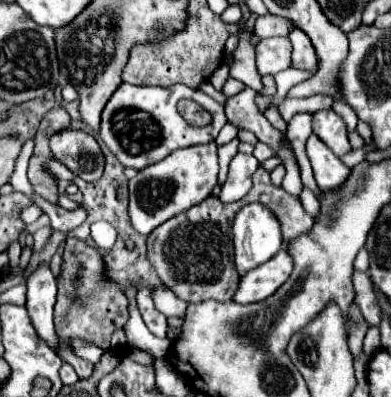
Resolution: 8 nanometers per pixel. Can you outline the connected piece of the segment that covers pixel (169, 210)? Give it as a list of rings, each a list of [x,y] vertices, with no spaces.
[[[194,145],[184,147],[168,155],[166,159],[144,167],[134,179],[130,179],[130,219],[136,231],[150,235],[158,225],[188,211],[210,197],[218,179],[218,155],[216,145]]]

